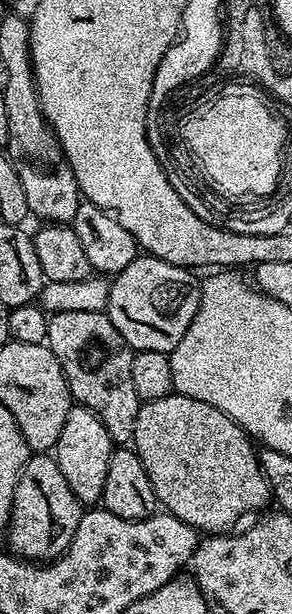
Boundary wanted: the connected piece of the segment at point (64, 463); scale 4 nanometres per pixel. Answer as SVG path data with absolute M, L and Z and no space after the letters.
M78 404L72 405L65 420L65 428L61 428L61 436L57 436L53 457L57 468L61 468L61 476L65 476L65 484L73 488L73 496L77 496L79 502L95 504L102 499L105 472L109 472L112 449L113 443L109 432L105 432L105 424L101 424L98 416L89 412L89 408Z

